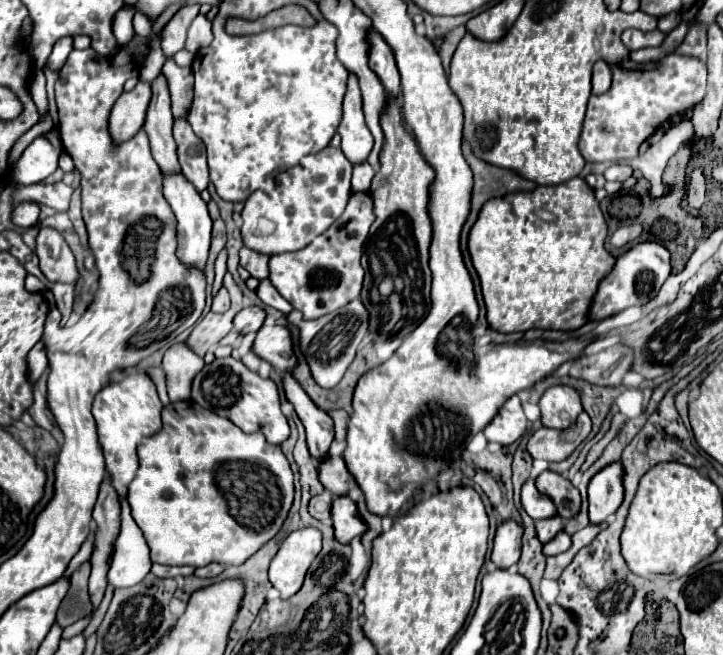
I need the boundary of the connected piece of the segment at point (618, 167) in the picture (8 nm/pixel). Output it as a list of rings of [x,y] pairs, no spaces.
[[[612,164],[606,172],[604,172],[606,180],[618,180],[618,182],[624,182],[632,176],[632,168],[628,164]]]

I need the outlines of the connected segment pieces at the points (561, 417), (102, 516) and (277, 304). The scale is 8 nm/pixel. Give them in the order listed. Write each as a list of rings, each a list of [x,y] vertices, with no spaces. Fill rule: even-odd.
[[[550,386],[540,398],[542,424],[548,428],[564,430],[582,412],[578,390],[572,386]]]
[[[104,478],[100,486],[100,494],[94,506],[94,522],[96,522],[96,546],[90,558],[92,574],[90,574],[90,598],[94,608],[98,608],[104,588],[106,588],[106,572],[108,572],[108,556],[112,550],[112,542],[120,532],[120,498],[118,492],[110,486],[110,478]]]
[[[268,278],[260,280],[260,284],[258,284],[258,288],[256,288],[256,294],[258,294],[258,298],[260,298],[266,306],[272,306],[272,308],[276,308],[276,310],[280,310],[280,312],[284,312],[284,314],[288,314],[288,312],[292,310],[292,306],[278,294],[278,290],[274,290],[274,286],[270,284]]]

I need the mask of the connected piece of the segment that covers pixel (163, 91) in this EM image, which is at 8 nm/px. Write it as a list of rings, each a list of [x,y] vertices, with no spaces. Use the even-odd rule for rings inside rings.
[[[160,74],[152,82],[152,100],[148,106],[144,132],[148,134],[152,156],[162,168],[162,172],[180,172],[180,164],[176,158],[176,142],[172,138],[172,110],[170,110],[170,94],[166,76]]]

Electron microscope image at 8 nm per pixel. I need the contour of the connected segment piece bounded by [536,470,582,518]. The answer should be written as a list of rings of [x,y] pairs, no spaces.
[[[542,472],[538,478],[536,478],[536,486],[542,494],[550,496],[556,510],[558,510],[558,516],[562,518],[572,518],[580,512],[580,506],[582,506],[582,500],[580,500],[580,492],[572,486],[570,480],[566,480],[564,476],[556,474],[556,472]]]

